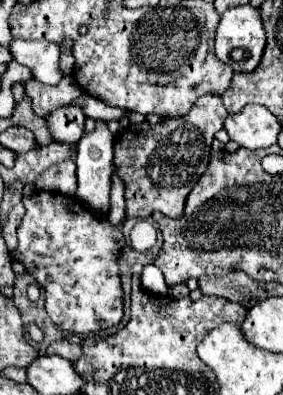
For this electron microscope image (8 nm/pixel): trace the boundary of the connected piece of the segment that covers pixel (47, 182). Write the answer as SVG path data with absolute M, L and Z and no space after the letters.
M64 160L60 164L50 166L36 180L38 190L58 190L58 192L64 192L64 194L74 194L76 186L78 184L76 184L76 164L74 164L74 160Z

